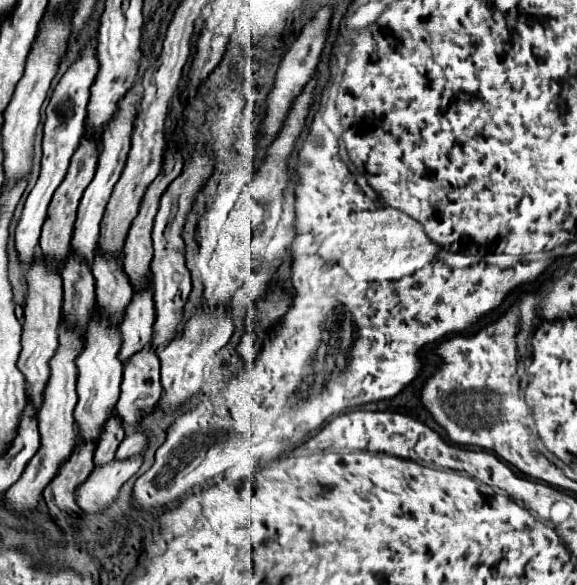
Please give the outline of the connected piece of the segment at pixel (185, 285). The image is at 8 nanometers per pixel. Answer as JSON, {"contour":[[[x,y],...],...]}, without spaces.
{"contour":[[[193,153],[187,169],[165,189],[165,193],[161,197],[161,205],[159,205],[159,211],[157,211],[157,217],[153,223],[153,231],[151,231],[153,249],[155,249],[155,255],[151,261],[153,303],[155,303],[155,325],[153,325],[155,333],[151,339],[151,347],[155,347],[155,351],[161,351],[163,347],[167,347],[169,341],[173,341],[173,337],[177,337],[177,325],[181,321],[183,307],[185,307],[189,291],[191,291],[191,277],[185,267],[185,245],[181,239],[181,231],[183,231],[185,215],[191,209],[193,195],[205,183],[205,179],[211,175],[211,171],[213,171],[211,155]]]}

